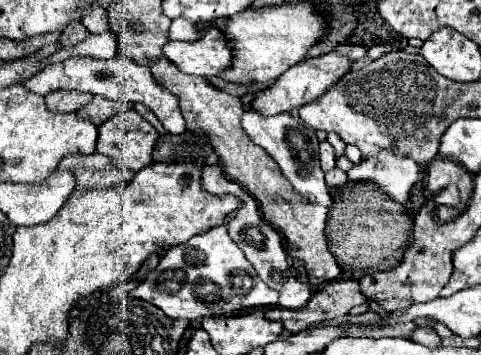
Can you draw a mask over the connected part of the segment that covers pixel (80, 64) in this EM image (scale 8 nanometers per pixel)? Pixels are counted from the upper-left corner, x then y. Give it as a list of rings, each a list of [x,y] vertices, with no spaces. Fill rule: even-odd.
[[[116,53],[112,59],[106,59],[106,61],[92,59],[92,57],[70,57],[62,63],[44,67],[34,77],[24,81],[24,87],[42,97],[56,89],[76,89],[76,91],[86,91],[92,95],[102,95],[102,97],[108,97],[114,101],[144,103],[148,109],[154,111],[154,115],[158,117],[158,121],[164,125],[164,129],[168,133],[180,135],[186,131],[184,117],[178,109],[176,97],[172,97],[172,93],[168,93],[166,89],[160,89],[160,85],[156,85],[156,81],[152,81],[152,73],[148,73],[148,67],[136,65],[128,57],[120,57],[120,53]]]

